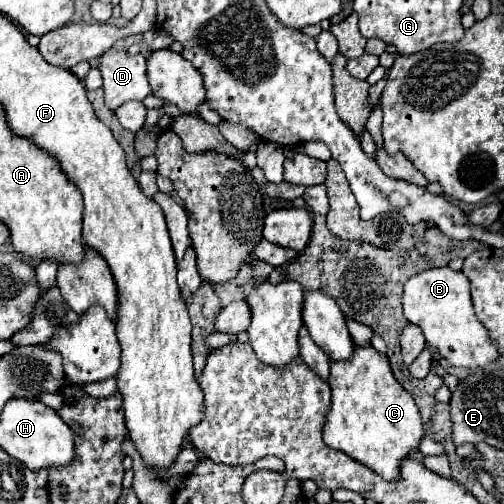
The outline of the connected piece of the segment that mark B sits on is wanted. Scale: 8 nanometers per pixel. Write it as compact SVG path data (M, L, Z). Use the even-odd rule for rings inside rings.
M436 267L410 277L404 285L402 309L404 317L422 329L428 347L432 347L440 357L448 359L450 365L472 369L486 367L498 359L498 349L488 339L488 329L476 319L470 299L470 283L462 271Z

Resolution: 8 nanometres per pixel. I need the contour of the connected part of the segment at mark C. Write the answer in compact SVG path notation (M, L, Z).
M354 345L352 359L330 359L328 385L332 389L332 403L322 427L324 443L374 469L386 481L398 479L400 463L408 457L410 449L418 447L424 427L412 395L392 375L388 357L372 345Z

